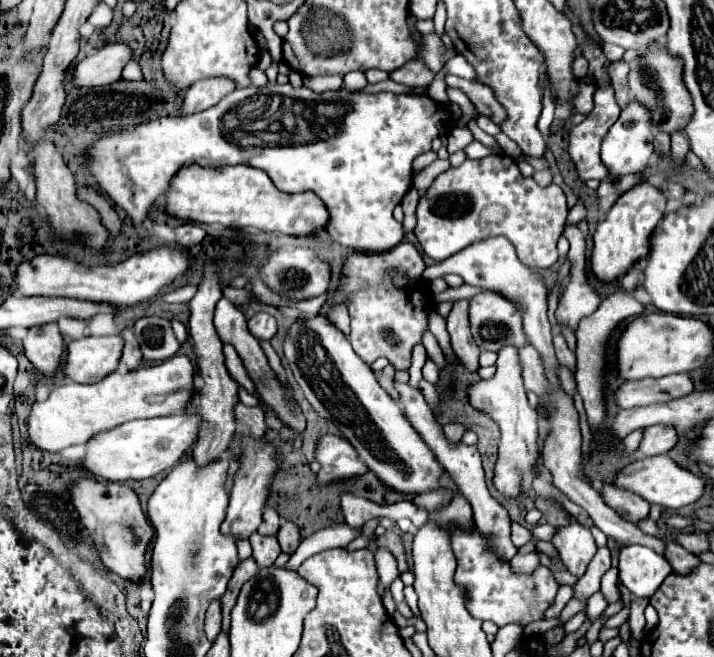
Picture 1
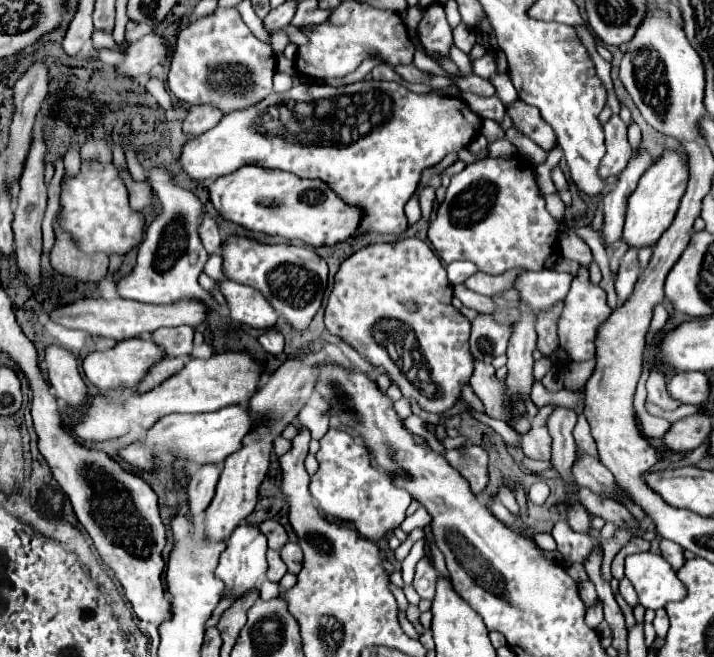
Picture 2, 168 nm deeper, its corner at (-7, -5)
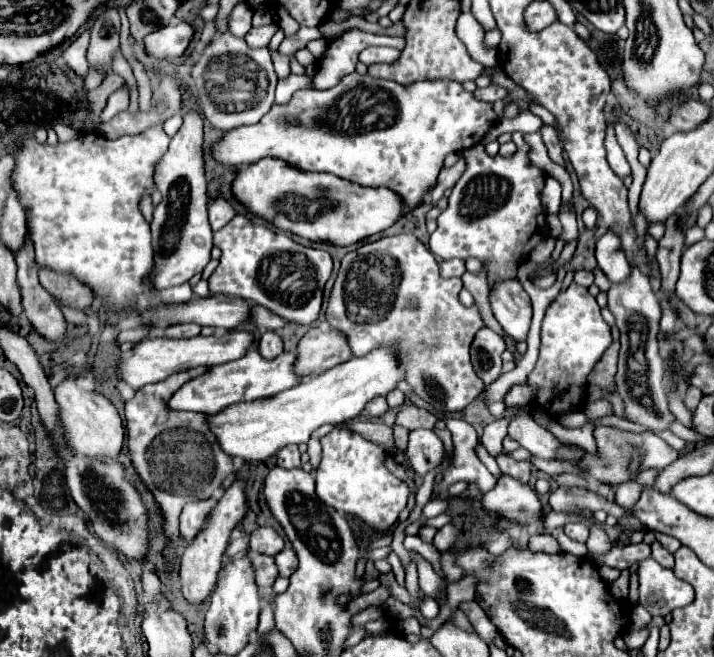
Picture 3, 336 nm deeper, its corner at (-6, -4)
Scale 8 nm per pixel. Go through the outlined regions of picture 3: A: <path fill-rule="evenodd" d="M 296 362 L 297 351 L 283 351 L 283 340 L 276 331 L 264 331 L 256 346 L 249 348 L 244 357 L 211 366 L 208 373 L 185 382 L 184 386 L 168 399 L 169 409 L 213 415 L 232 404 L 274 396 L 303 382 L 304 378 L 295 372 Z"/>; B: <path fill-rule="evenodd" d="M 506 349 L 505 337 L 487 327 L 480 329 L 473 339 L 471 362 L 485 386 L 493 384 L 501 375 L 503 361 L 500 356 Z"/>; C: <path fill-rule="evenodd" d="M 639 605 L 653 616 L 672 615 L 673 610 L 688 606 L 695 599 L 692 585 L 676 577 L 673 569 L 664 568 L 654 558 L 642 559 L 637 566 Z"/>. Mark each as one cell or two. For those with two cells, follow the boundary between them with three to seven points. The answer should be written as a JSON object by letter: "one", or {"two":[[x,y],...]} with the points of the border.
{"A":{"two":[[256,346],[256,349],[266,359],[271,359],[283,351]]},"B":"one","C":"one"}

